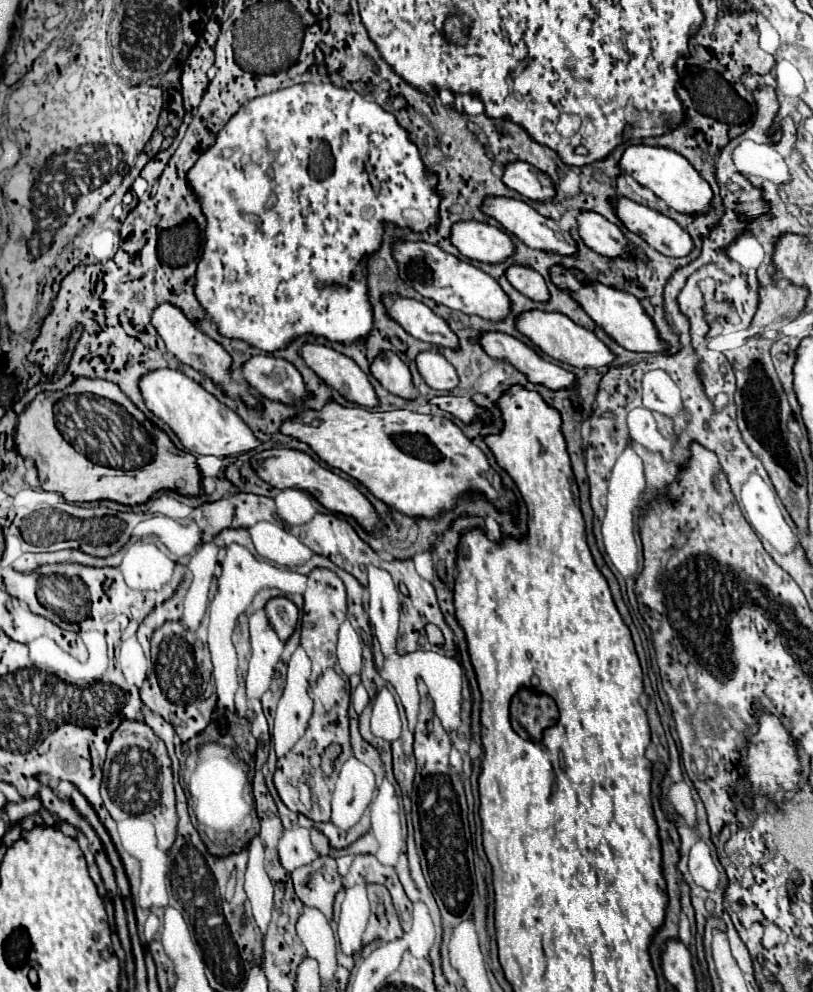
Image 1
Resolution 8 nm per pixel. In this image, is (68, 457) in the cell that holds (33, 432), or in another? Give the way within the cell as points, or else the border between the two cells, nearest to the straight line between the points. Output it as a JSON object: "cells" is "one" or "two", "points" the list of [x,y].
{"cells":"one","points":[[51,447]]}

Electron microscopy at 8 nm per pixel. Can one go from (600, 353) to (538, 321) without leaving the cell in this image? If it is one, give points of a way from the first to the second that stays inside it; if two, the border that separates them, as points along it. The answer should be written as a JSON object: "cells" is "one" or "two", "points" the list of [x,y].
{"cells":"one","points":[[568,345]]}

